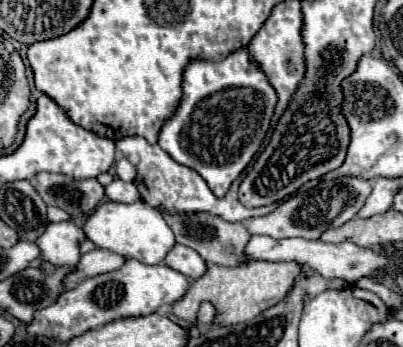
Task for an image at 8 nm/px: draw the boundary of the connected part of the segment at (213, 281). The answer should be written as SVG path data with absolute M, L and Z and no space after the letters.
M248 260L238 266L218 266L208 264L208 270L204 276L192 282L184 298L180 298L174 304L174 314L186 322L196 322L196 312L202 302L212 302L218 310L216 324L238 324L248 322L266 308L278 304L296 284L296 278L302 270L300 262L260 262L260 260Z

